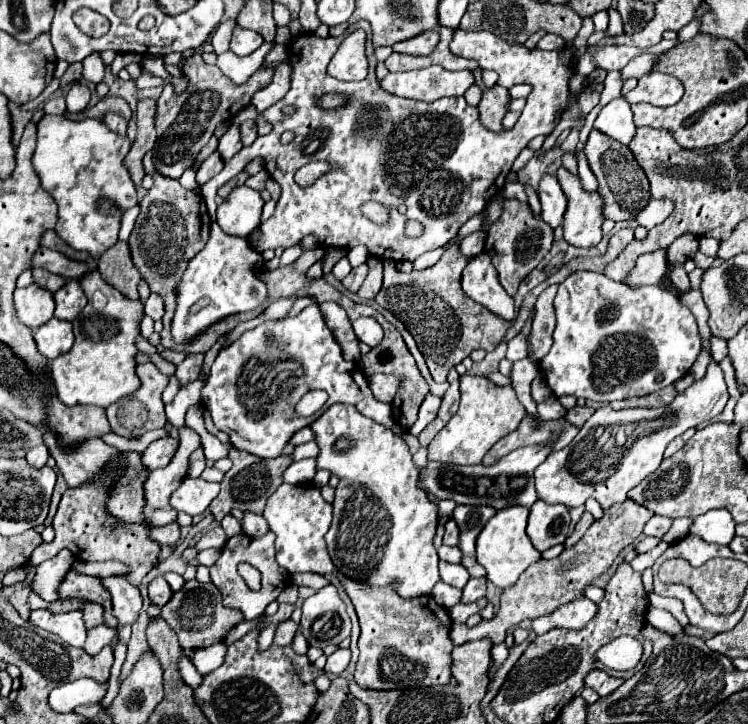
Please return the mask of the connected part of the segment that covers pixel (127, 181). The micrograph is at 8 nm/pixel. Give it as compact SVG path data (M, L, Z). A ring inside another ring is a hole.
M45 114L39 124L37 148L33 154L33 168L41 180L41 186L55 198L59 206L59 220L55 232L71 248L88 252L99 258L119 240L119 222L113 216L103 216L95 210L99 198L111 198L117 204L135 206L137 194L133 180L123 166L123 158L129 152L129 138L121 138L111 132L101 120L69 120L65 116Z

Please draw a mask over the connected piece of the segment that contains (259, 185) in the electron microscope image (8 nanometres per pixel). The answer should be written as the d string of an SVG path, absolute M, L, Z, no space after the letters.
M261 170L259 174L255 174L255 176L251 176L251 178L247 180L247 186L253 188L253 190L257 190L257 192L263 192L267 180L269 180L269 172L267 172L267 170Z

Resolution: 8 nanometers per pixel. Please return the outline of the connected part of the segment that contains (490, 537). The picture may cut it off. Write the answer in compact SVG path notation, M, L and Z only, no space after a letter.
M509 506L505 510L499 510L483 528L483 532L477 538L477 562L487 570L487 580L491 580L497 588L505 590L517 582L517 578L541 558L541 552L531 546L529 536L525 532L527 528L527 516L529 508L525 506Z

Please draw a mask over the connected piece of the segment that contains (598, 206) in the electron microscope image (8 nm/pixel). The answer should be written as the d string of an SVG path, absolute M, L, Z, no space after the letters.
M565 168L557 170L557 180L567 196L567 210L563 218L563 238L581 248L596 246L601 241L603 216L603 198L599 190L587 192L579 176L571 174Z

